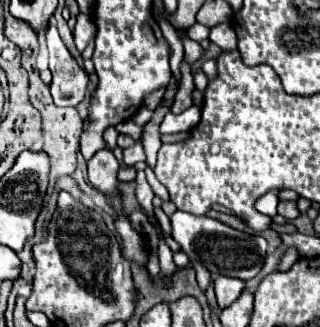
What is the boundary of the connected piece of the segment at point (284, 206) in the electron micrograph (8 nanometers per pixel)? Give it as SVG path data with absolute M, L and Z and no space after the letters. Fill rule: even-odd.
M280 201L278 203L278 215L282 215L288 221L292 221L292 219L296 219L300 215L300 211L298 211L294 201Z

